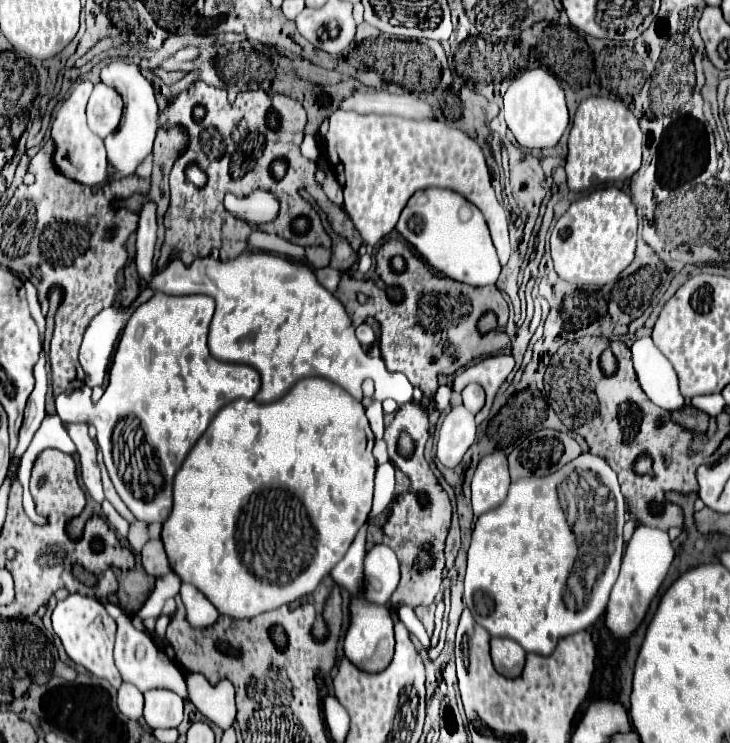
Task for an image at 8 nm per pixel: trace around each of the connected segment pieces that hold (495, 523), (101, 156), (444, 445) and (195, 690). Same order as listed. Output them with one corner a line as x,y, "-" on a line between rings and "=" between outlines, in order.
557,471
547,477
527,477
517,479
509,487
507,499
489,513
481,515
473,529
473,541
469,547
467,575
465,575
465,603
473,613
475,621
489,631
491,637
509,637
517,641
527,653
549,655
553,653
557,641
561,637
573,635
577,631
589,631
595,621
603,615
611,587
619,575
624,554
624,539
615,539
615,549
601,579
592,588
589,603
581,611
569,611
563,603
563,595
567,590
567,579
574,567
577,557
575,535
569,527
565,527
565,511
561,511
561,503
557,499
557,487
565,479
565,473
=
81,81
69,99
59,107
51,125
51,139
55,143
55,153
53,153
53,163
57,171
85,187
99,187
107,181
107,157
105,157
105,145
103,139
93,135
87,127
86,105
89,95
93,91
91,81
=
463,405
453,407
441,423
437,441
437,459
445,467
457,467
465,451
475,441
475,419
=
187,673
185,679
191,703
217,727
231,727
237,715
233,685
227,679
211,685
201,673

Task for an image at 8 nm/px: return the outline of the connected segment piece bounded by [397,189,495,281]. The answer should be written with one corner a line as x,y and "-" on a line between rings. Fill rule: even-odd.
449,189
417,191
401,213
397,231
421,253
421,257
439,273
457,281
457,253
461,249
495,249
481,211

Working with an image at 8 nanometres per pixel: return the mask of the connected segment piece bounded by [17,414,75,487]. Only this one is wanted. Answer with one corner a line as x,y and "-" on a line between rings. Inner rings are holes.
47,414
45,416
41,427
37,429
37,433
35,433
31,445
29,445
29,449
21,457
21,463
19,463
19,469
17,469
17,479
21,481
23,487
29,485
33,461
37,459
37,455
43,449
49,449
49,447
59,449
59,451
65,451
65,453
75,453
75,445
73,445
73,441
57,414

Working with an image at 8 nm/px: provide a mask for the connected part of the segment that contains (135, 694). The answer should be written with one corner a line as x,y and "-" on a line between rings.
123,683
119,689
119,711
129,717
129,719
141,719
143,715
143,693
131,685
131,683

